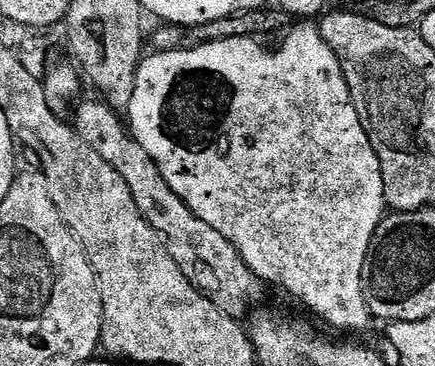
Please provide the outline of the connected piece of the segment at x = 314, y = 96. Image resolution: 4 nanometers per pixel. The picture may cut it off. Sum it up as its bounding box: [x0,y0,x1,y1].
[127,23,388,329]

